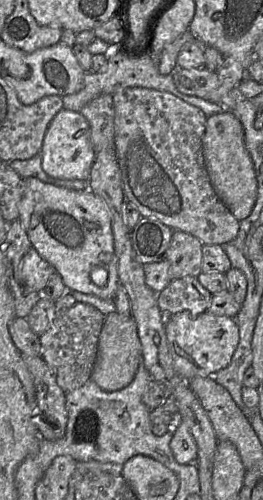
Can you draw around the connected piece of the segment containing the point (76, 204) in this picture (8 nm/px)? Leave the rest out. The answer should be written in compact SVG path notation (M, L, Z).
M37 178L24 179L24 193L19 203L19 218L32 247L59 274L69 291L113 299L119 286L118 259L114 248L111 214L104 201L89 190L72 190L45 183Z

